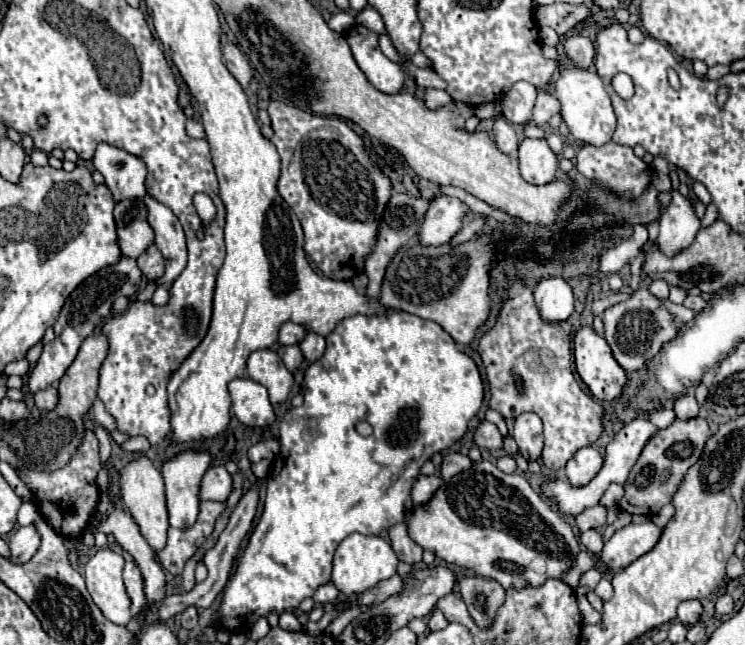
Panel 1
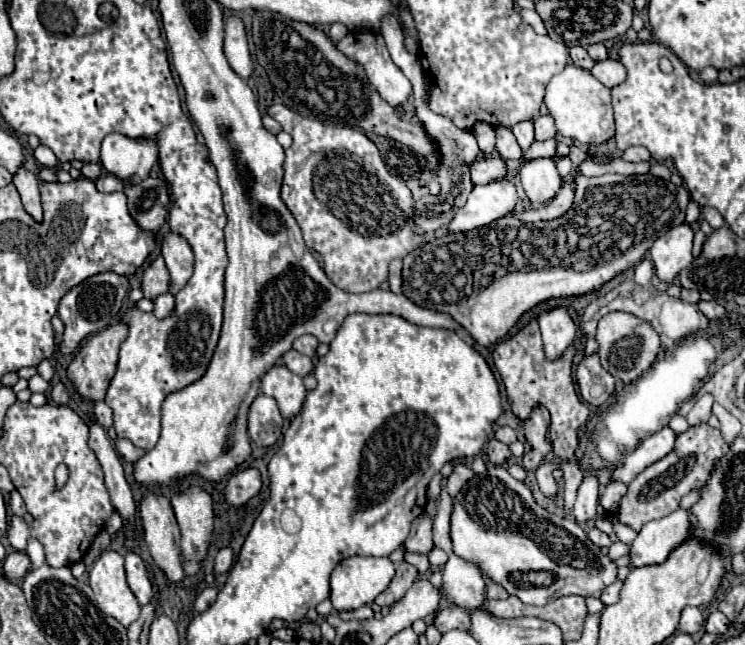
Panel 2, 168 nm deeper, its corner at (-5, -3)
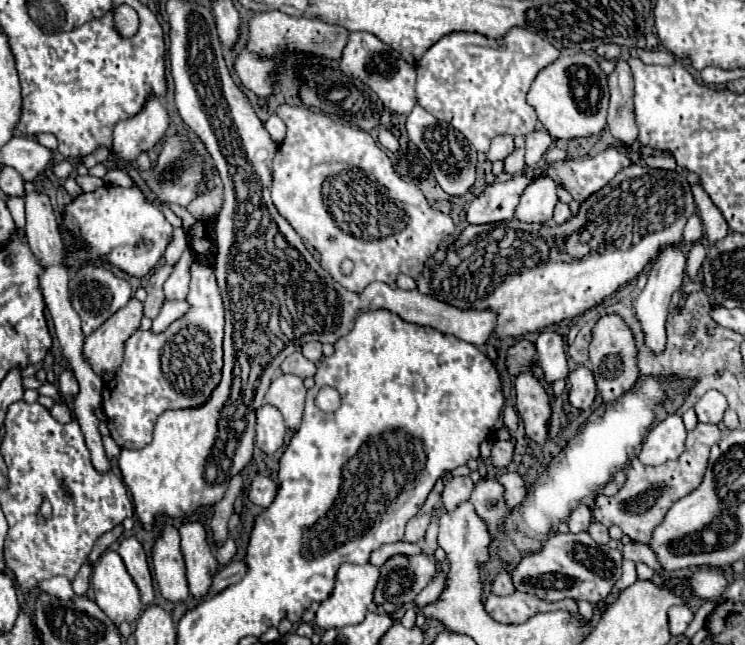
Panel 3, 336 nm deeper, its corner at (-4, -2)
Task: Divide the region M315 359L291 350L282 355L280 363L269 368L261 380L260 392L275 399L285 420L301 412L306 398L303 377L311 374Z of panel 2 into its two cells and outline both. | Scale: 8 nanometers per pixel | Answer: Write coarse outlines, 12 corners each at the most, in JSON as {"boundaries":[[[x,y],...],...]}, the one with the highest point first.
{"boundaries":[[[294,351],[280,362],[301,378],[311,374],[315,359]],[[281,362],[269,368],[260,392],[275,399],[285,420],[301,412],[303,378]]]}

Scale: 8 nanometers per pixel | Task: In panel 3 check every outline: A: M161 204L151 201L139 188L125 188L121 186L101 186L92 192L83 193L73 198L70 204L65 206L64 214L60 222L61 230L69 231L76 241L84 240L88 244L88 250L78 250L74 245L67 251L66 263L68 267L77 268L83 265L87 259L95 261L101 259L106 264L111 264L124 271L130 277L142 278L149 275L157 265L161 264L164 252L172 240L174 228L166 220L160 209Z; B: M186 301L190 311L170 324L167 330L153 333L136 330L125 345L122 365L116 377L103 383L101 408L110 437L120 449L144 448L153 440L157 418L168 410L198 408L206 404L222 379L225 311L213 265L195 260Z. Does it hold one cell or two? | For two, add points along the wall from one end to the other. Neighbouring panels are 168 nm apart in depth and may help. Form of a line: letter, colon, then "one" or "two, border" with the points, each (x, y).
A: one
B: one

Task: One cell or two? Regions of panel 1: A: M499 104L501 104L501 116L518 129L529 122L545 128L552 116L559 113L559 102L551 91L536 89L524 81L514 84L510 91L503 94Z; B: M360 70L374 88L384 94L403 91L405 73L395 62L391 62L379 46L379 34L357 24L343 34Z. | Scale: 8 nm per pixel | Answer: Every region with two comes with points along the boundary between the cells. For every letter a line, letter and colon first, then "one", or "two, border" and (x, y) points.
A: two, border (538, 89), (532, 108), (532, 121)
B: one

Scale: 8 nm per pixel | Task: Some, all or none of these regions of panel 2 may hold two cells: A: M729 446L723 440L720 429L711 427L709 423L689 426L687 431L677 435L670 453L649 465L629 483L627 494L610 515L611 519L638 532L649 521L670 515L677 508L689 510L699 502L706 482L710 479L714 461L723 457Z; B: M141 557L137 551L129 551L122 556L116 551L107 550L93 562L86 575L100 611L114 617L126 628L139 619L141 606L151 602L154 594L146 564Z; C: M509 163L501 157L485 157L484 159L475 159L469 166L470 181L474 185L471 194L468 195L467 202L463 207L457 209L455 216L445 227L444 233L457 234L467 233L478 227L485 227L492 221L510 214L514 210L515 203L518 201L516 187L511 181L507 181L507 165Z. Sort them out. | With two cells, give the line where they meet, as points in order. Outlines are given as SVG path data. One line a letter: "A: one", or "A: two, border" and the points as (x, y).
A: two, border (705, 484), (687, 492), (678, 502), (679, 507)
B: two, border (124, 556), (123, 565), (126, 583), (140, 606)
C: two, border (505, 180), (489, 182), (474, 185)

